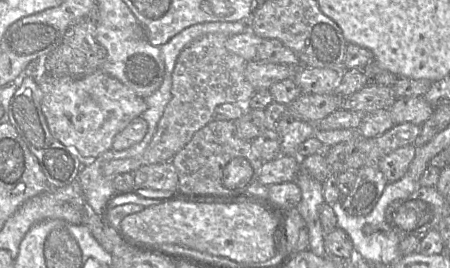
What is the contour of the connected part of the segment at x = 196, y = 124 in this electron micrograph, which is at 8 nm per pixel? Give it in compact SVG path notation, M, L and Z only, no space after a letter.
M220 33L207 34L194 40L181 51L172 74L171 99L164 109L157 130L145 152L140 157L112 159L105 162L102 166L102 174L105 177L113 180L116 175L126 172L134 173L143 165L172 161L172 158L191 140L193 135L213 120L213 113L217 106L224 103L247 104L256 90L245 76L247 61L227 50L225 42L228 38Z

